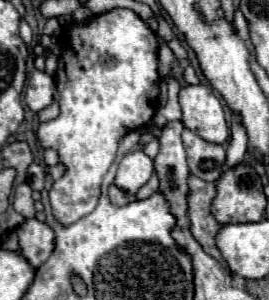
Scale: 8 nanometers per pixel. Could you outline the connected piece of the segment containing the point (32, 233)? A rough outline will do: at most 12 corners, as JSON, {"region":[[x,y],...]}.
{"region":[[37,218],[17,228],[21,254],[41,266],[55,250],[55,232]]}

